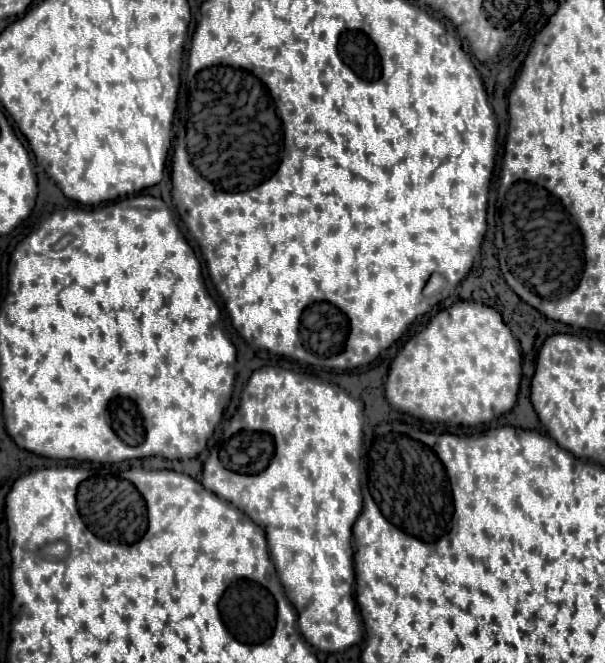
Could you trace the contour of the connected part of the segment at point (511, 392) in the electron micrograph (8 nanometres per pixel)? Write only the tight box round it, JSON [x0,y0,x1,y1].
[385,302,521,428]

